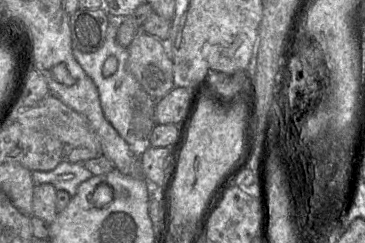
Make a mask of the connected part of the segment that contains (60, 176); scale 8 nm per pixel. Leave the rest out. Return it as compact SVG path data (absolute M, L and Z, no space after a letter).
M63 159L53 170L32 171L34 185L49 183L56 190L65 190L71 197L76 194L78 186L92 176L83 163L71 163L67 159Z

